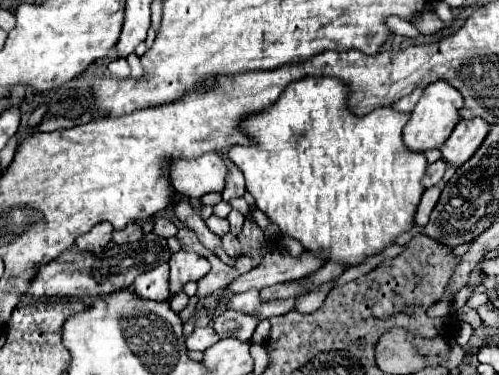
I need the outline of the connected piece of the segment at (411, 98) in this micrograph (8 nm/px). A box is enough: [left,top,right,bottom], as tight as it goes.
[391,89,423,113]

